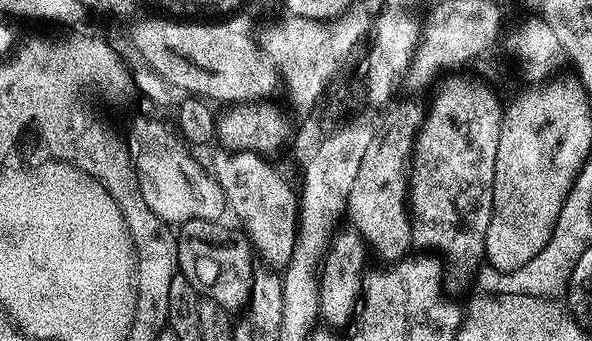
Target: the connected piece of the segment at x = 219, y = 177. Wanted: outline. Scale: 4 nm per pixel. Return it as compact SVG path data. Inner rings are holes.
M253 151L224 152L217 156L211 172L223 190L228 208L235 213L258 258L270 270L282 271L296 243L298 194L264 156Z

